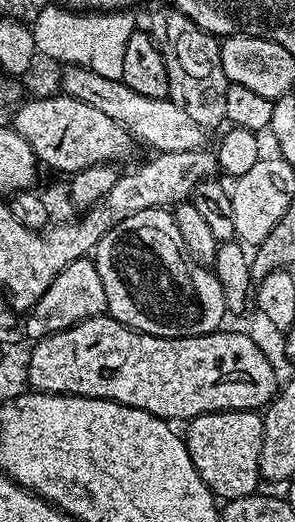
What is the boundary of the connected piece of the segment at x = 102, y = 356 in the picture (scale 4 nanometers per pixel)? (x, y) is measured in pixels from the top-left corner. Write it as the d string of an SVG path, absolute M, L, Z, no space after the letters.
M108 315L91 317L65 331L43 337L30 346L27 384L42 394L68 393L74 397L116 401L161 417L166 422L187 421L203 413L220 413L222 409L262 410L271 404L277 392L273 367L247 331L223 332L197 334L193 337L154 337L128 329Z

